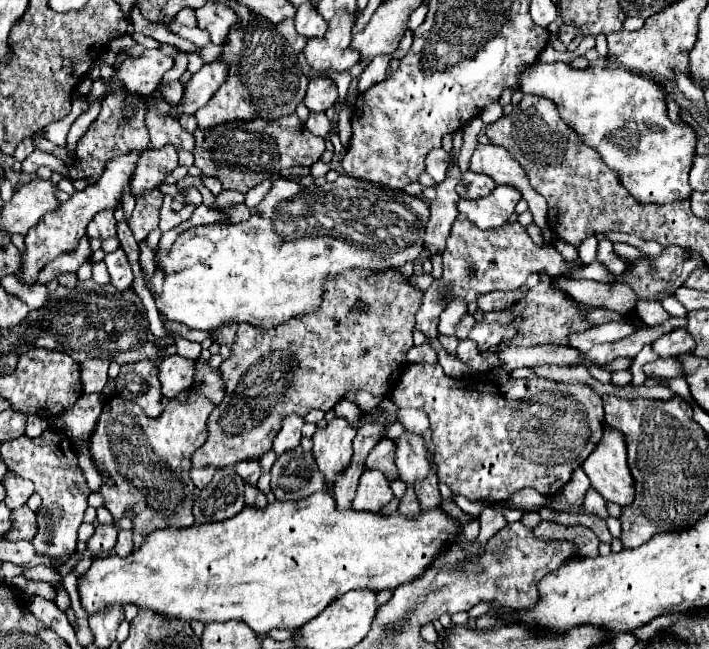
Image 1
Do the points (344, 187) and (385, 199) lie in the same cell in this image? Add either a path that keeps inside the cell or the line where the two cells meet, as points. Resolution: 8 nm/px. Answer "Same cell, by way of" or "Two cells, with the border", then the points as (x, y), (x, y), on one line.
Same cell, by way of (365, 185)

